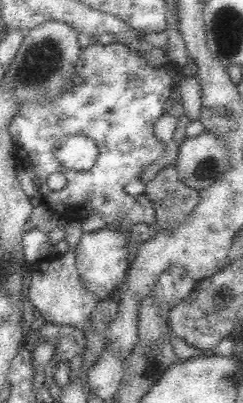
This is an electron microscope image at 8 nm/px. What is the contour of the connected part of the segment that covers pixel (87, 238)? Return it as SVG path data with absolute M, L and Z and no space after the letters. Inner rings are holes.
M104 227L91 233L84 233L73 248L79 279L99 300L115 296L123 286L125 275L130 267L131 257L128 239L130 232L117 232Z

